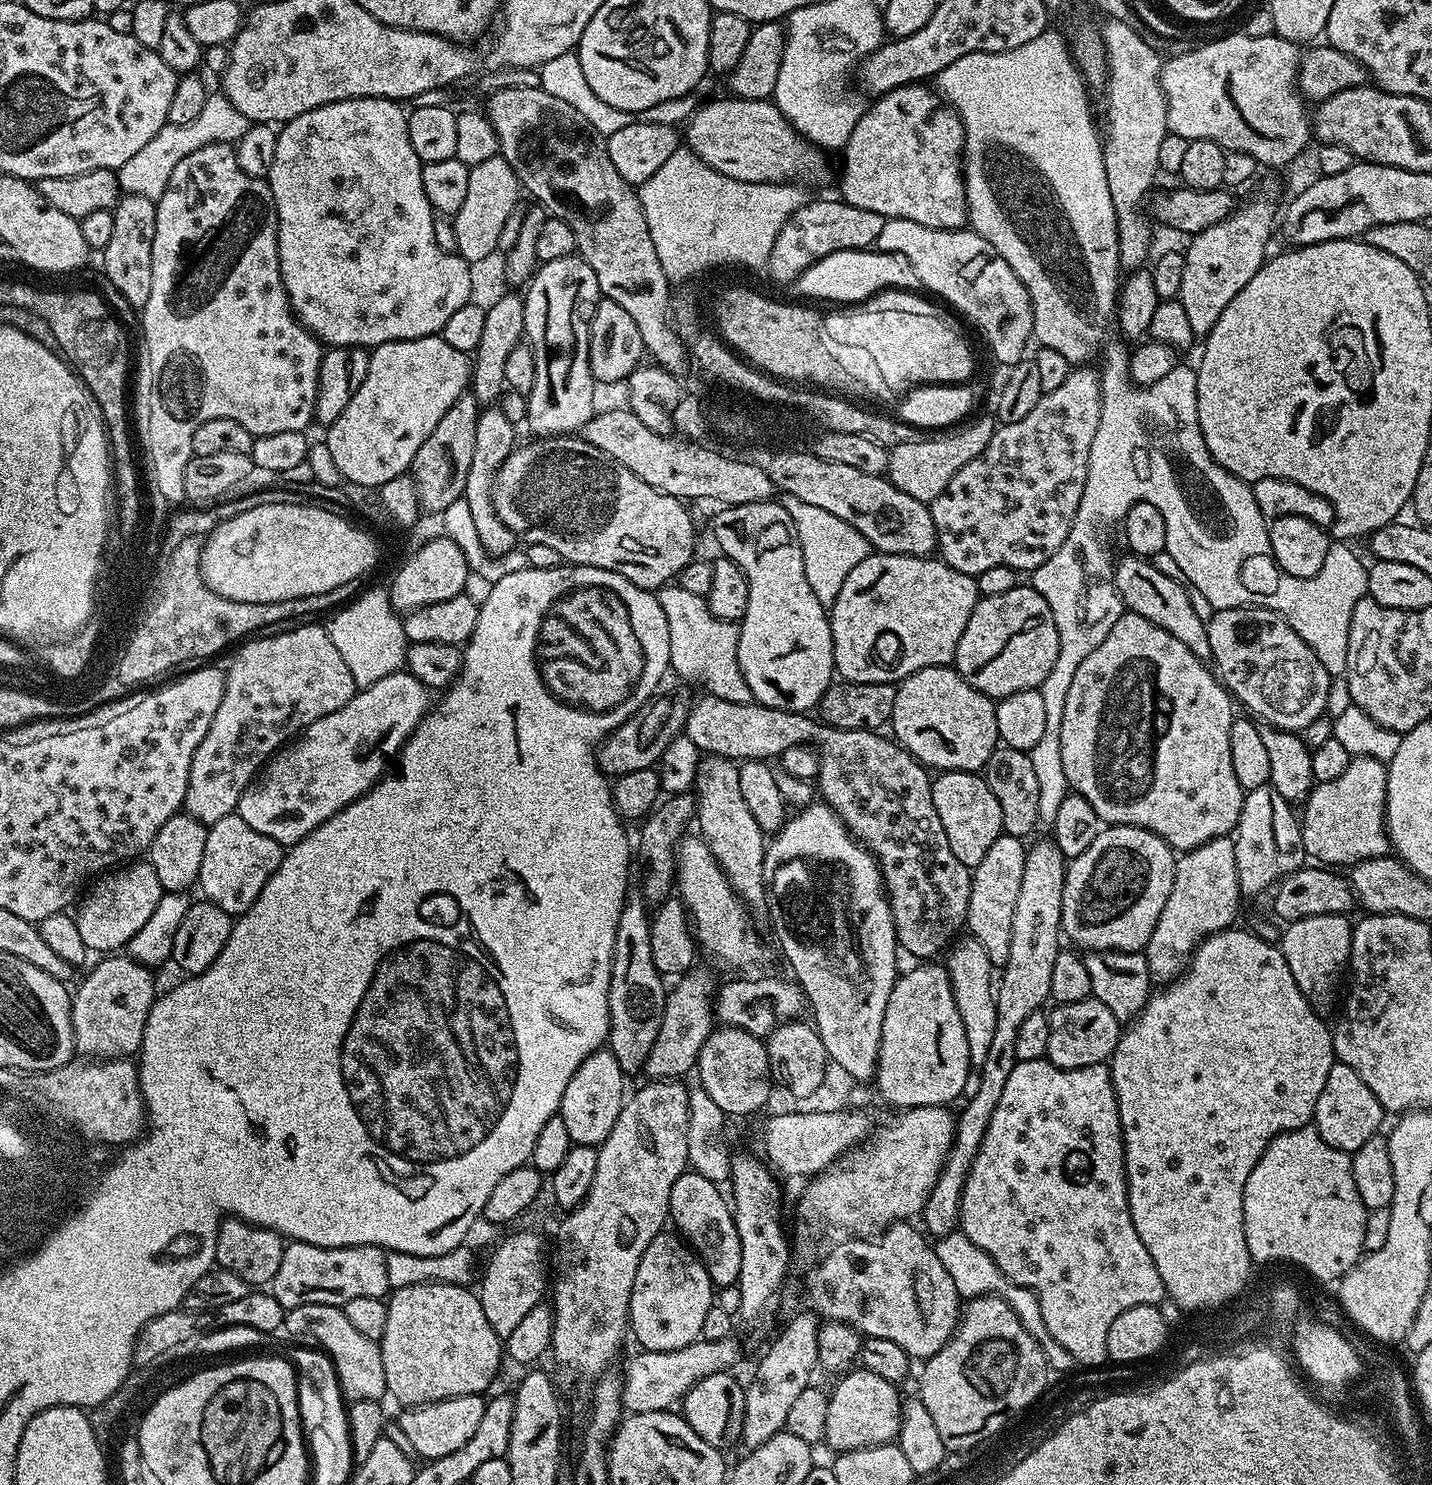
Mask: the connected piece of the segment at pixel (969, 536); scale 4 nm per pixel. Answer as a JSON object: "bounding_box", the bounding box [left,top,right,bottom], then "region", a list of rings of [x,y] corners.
{"bounding_box":[930,366,1100,577],"region":[[[1092,366],[1073,367],[1066,382],[1043,393],[1026,418],[1000,424],[986,450],[982,450],[974,462],[966,462],[966,466],[950,478],[950,486],[932,500],[930,507],[938,556],[954,570],[977,577],[982,570],[990,570],[993,566],[1010,566],[1017,573],[1031,574],[1066,542],[1074,514],[1078,514],[1078,502],[1082,502],[1090,446],[1100,425],[1100,373],[1095,367],[1088,367]]]}

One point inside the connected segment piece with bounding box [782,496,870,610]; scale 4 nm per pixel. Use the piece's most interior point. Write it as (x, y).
(831, 548)

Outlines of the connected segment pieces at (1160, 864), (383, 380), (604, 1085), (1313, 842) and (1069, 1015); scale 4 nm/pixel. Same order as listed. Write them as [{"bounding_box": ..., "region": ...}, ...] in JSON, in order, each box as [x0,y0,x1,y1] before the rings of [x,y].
[{"bounding_box":[1060,824,1177,952],"region":[[[1113,824],[1101,827],[1100,832],[1082,850],[1082,854],[1071,857],[1064,874],[1062,886],[1062,922],[1060,923],[1063,935],[1068,936],[1077,944],[1075,947],[1089,952],[1144,952],[1150,942],[1150,934],[1154,934],[1154,926],[1158,926],[1158,918],[1162,914],[1162,906],[1166,906],[1166,898],[1170,898],[1170,886],[1174,886],[1174,870],[1176,869],[1177,853],[1158,834],[1145,828],[1135,828],[1129,824]]]},{"bounding_box":[326,335,469,489],"region":[[[443,335],[391,340],[376,345],[368,357],[366,382],[356,388],[346,410],[342,410],[336,421],[326,428],[326,443],[343,479],[379,489],[381,484],[390,482],[390,478],[405,475],[411,469],[412,459],[418,454],[422,442],[430,438],[430,430],[438,426],[442,414],[446,414],[446,410],[454,406],[454,402],[466,391],[469,384],[469,353],[454,350],[454,346],[450,346],[450,342],[446,342]]]},{"bounding_box":[558,1050,626,1146],"region":[[[610,1050],[591,1052],[574,1070],[574,1078],[566,1086],[566,1094],[562,1094],[558,1115],[566,1122],[566,1130],[570,1133],[573,1144],[591,1144],[598,1146],[614,1130],[614,1122],[618,1122],[618,1114],[624,1108],[626,1091],[624,1092],[626,1073],[618,1066],[618,1058]]]},{"bounding_box":[1299,756,1390,866],"region":[[[1353,756],[1350,766],[1334,782],[1316,784],[1303,801],[1304,816],[1299,817],[1302,846],[1313,861],[1324,866],[1351,866],[1390,852],[1384,818],[1388,770],[1383,760]]]},{"bounding_box":[1046,998,1122,1070],"region":[[[1089,998],[1082,1002],[1056,1004],[1053,1009],[1048,1012],[1050,1038],[1046,1038],[1046,1059],[1051,1064],[1074,1070],[1111,1061],[1120,1041],[1122,1021],[1114,1018],[1107,1006],[1102,1006],[1102,1002]]]}]

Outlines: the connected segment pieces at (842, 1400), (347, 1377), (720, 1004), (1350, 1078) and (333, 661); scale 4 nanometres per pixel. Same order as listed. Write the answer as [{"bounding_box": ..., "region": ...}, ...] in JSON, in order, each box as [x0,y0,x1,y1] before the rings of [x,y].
[{"bounding_box":[823,1370,902,1454],"region":[[[852,1370],[840,1377],[836,1389],[831,1389],[828,1397],[823,1443],[829,1444],[833,1453],[839,1454],[895,1441],[900,1434],[902,1403],[902,1396],[896,1393],[899,1392],[897,1385],[863,1370]]]},{"bounding_box":[283,1304,388,1401],"region":[[[311,1304],[289,1308],[284,1317],[283,1331],[289,1332],[292,1336],[313,1336],[317,1340],[315,1343],[333,1362],[345,1401],[385,1399],[388,1387],[386,1370],[382,1367],[380,1345],[377,1341],[366,1338],[366,1334],[362,1334],[350,1323],[350,1318],[346,1318],[343,1307]]]},{"bounding_box":[715,976,806,1038],"region":[[[760,976],[757,980],[730,981],[716,993],[715,1019],[729,1028],[741,1028],[755,1036],[767,1038],[779,1024],[803,1017],[803,1012],[806,1012],[803,990],[799,984],[788,980],[780,976]]]},{"bounding_box":[1314,1062,1386,1154],"region":[[[1339,1062],[1332,1065],[1330,1075],[1326,1078],[1326,1086],[1322,1086],[1322,1094],[1318,1094],[1318,1106],[1314,1117],[1314,1127],[1326,1146],[1334,1146],[1334,1150],[1342,1150],[1349,1154],[1357,1152],[1371,1136],[1381,1131],[1380,1123],[1386,1119],[1384,1107],[1374,1098],[1370,1086],[1350,1070],[1350,1066]]]},{"bounding_box":[183,622,357,825],"region":[[[312,622],[301,623],[304,624],[301,628],[292,628],[277,636],[261,635],[249,639],[236,648],[241,647],[232,665],[226,668],[222,706],[218,706],[218,714],[214,714],[214,722],[210,724],[206,738],[202,738],[202,746],[194,750],[194,758],[190,762],[190,782],[186,786],[183,806],[188,815],[207,825],[218,822],[218,818],[233,815],[242,794],[281,745],[318,722],[318,718],[326,718],[326,714],[334,714],[334,710],[346,706],[357,692],[354,674],[350,674],[350,666],[346,666],[334,642],[330,642],[327,627],[320,625],[319,628],[308,623]]]}]

